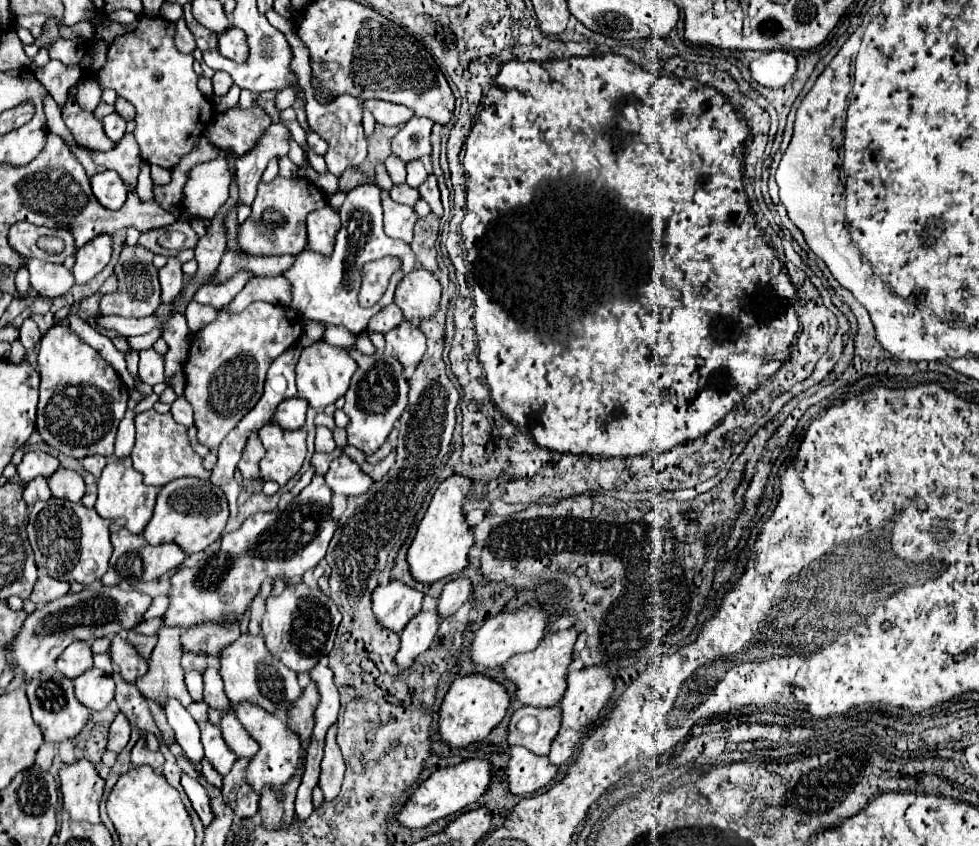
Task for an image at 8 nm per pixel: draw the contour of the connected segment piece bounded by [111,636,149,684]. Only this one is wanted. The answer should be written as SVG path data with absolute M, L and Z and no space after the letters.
M123 636L113 638L111 658L113 658L113 664L119 666L121 676L129 684L135 684L137 676L143 676L147 672L147 668L149 668L149 660L145 660L129 642L125 642Z

